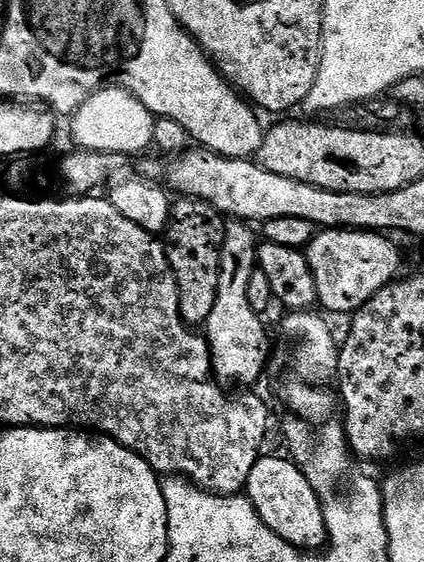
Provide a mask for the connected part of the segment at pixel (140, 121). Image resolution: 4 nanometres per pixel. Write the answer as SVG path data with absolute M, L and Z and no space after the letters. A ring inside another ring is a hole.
M104 86L96 94L90 94L70 119L76 147L116 156L139 154L147 145L150 147L155 140L156 121L156 115L150 114L139 98L120 86Z

